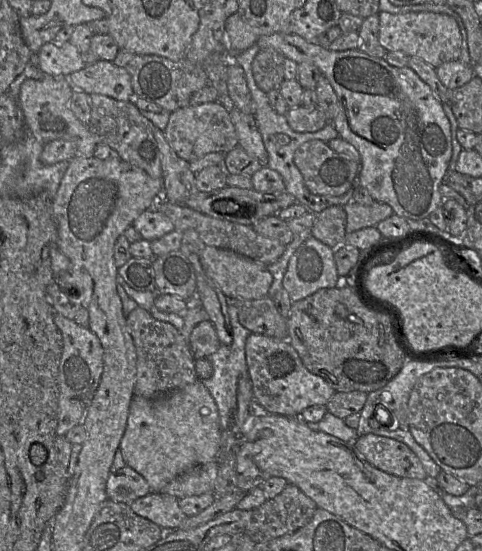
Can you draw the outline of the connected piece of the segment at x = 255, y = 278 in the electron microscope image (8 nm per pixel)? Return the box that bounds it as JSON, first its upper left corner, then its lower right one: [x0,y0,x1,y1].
[202,246,273,300]

